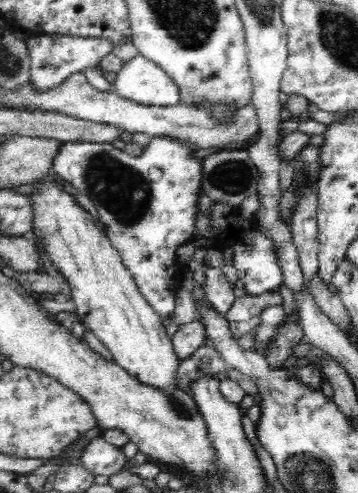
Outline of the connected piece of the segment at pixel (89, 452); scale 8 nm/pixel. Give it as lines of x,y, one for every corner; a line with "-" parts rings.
95,435
93,440
90,440
82,450
79,462
81,462
81,466
85,467
85,470
94,475
110,476
122,470
126,459
128,458
122,454
120,447
116,447

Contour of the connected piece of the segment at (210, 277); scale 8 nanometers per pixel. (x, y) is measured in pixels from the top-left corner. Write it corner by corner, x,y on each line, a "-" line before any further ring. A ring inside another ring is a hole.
208,265
205,275
205,298
220,315
225,316
236,300
234,287
222,272
222,269
218,267

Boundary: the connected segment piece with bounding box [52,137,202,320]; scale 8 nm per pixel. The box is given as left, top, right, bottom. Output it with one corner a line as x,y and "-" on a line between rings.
172,137
152,138
144,152
135,158
108,142
65,142
58,147
53,160
52,172
70,182
78,192
88,195
95,204
107,238
118,251
142,296
162,320
175,312
176,291
183,270
177,260
178,246
191,243
197,232
195,216
200,210
202,162
194,158
194,152
194,145

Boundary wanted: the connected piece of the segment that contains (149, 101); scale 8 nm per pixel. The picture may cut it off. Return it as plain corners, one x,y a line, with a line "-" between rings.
138,53
125,62
116,73
112,85
122,98
144,106
174,106
180,104
178,85
155,62

